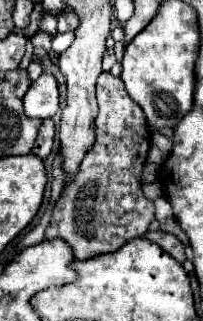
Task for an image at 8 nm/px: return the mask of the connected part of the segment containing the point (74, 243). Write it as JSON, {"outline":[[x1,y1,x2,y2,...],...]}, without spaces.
{"outline":[[102,72,96,82,96,98,98,98,98,116,96,116,96,142,86,152,78,174,64,184,60,200,56,202,50,226,46,228,46,238,62,238,74,252,76,260,86,260,90,256,114,252,124,246,128,240,144,236,154,220,154,202,148,200,142,192,142,168,146,164,146,156,150,150,150,130,142,108,126,94,124,82,110,72]]}

